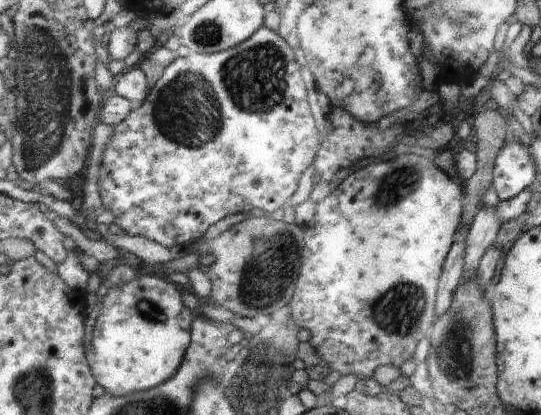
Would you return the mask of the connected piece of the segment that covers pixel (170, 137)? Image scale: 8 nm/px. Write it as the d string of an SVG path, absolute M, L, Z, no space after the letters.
M264 27L254 36L231 49L219 53L190 52L185 57L177 56L166 67L156 84L150 88L146 100L135 105L135 109L130 111L122 122L113 126L112 138L103 152L102 166L99 168L99 195L104 208L114 214L114 218L116 218L114 223L128 235L133 237L140 235L160 243L166 248L172 248L174 247L174 238L180 247L190 244L190 242L196 243L196 240L202 240L198 236L202 236L220 218L230 216L230 214L250 212L252 208L262 208L266 212L280 208L296 192L298 178L312 162L315 162L314 156L317 156L316 152L319 152L318 130L316 130L316 124L314 124L314 118L312 118L312 112L310 112L310 106L306 100L306 88L304 88L304 82L302 82L302 76L300 76L298 64L294 60L292 49L282 36L278 36L277 31Z

